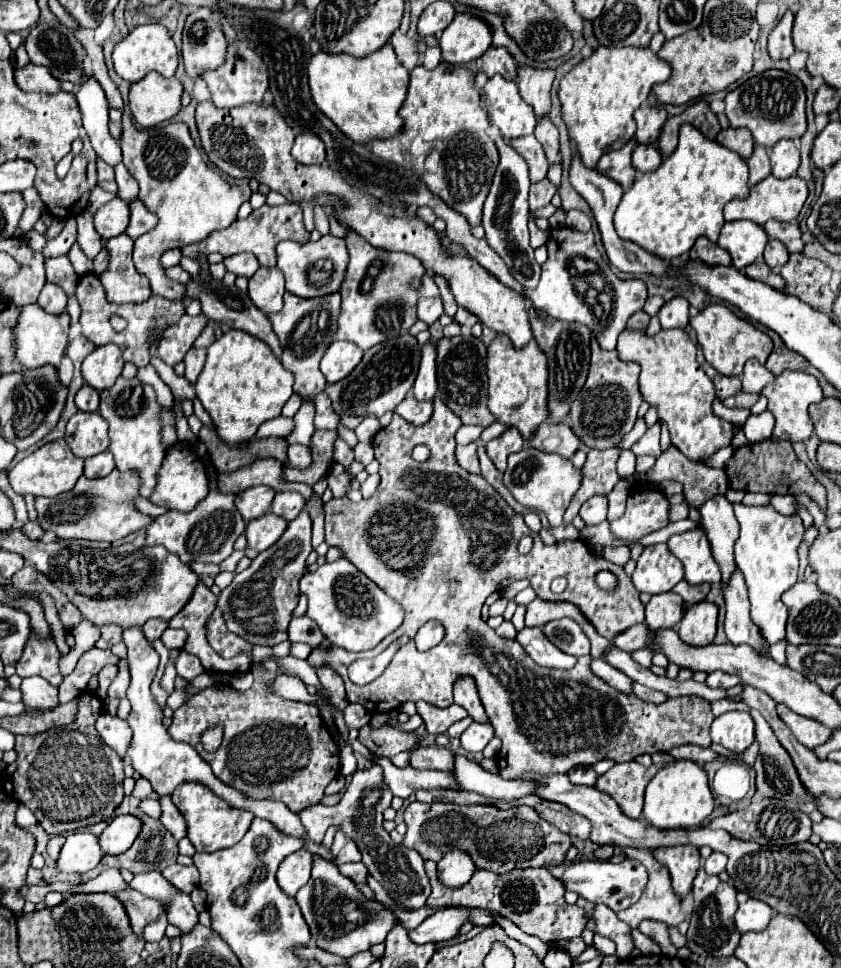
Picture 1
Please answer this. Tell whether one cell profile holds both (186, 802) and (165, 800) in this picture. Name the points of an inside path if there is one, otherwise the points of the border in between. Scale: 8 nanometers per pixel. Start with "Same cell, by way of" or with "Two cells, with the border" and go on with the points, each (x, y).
Two cells, with the border (171, 794), (173, 803), (177, 806), (177, 809), (179, 809), (181, 815), (183, 815), (184, 817), (185, 823), (187, 824), (186, 836)

